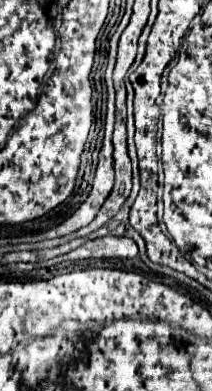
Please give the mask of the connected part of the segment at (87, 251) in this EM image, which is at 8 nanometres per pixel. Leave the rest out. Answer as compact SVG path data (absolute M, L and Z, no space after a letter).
M106 235L102 239L86 241L82 247L70 251L68 255L60 257L60 261L80 261L80 259L132 259L138 255L138 246L130 237L114 237Z

